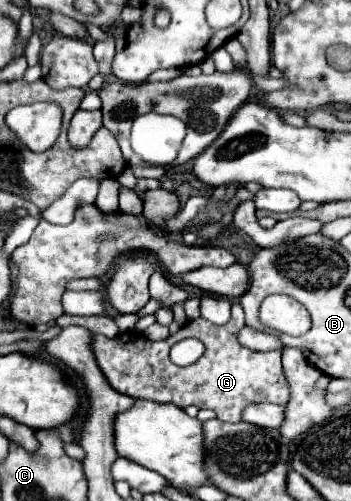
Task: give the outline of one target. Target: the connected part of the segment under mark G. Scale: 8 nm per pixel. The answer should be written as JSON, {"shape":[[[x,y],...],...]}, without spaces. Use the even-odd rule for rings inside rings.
{"shape":[[[240,302],[232,304],[232,318],[228,324],[216,326],[204,318],[188,320],[176,334],[166,340],[144,340],[142,334],[126,332],[116,338],[94,336],[96,360],[108,378],[110,386],[126,396],[144,398],[154,402],[172,402],[178,408],[190,404],[198,408],[210,408],[224,422],[252,422],[256,426],[280,428],[284,422],[284,406],[288,404],[290,390],[282,372],[282,350],[254,352],[238,342],[238,332],[244,328],[244,310]],[[184,338],[198,338],[204,344],[204,354],[190,366],[180,368],[170,362],[170,346]],[[270,402],[270,404],[260,404]],[[256,404],[256,406],[248,406]]]}

